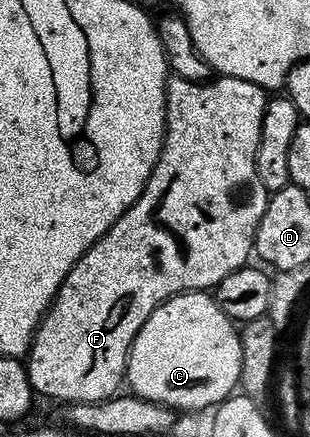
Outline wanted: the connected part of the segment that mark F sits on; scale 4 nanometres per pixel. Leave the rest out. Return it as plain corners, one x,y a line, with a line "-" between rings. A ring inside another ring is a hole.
175,75
168,77
165,85
165,141
161,144
161,153
151,170
148,182
145,183
141,197
85,251
79,262
75,262
75,266
59,286
53,303
45,309
45,315
37,325
36,332
33,333
33,345
27,353
27,367
29,381
38,397
50,396
51,399
61,400
60,402
65,404
94,404
100,400
113,399
118,395
120,388
117,387
125,380
125,367
129,361
133,339
139,334
143,322
147,322
150,314
163,301
170,300
173,296
184,292
213,290
227,274
246,266
250,259
248,256
251,256
255,248
257,227
263,218
263,210
267,210
267,202
271,195
263,186
263,182
259,182
259,174
255,170
255,154
259,150
259,134
266,103
266,89
243,78
218,75
216,78
203,80
200,84
193,84
187,78

